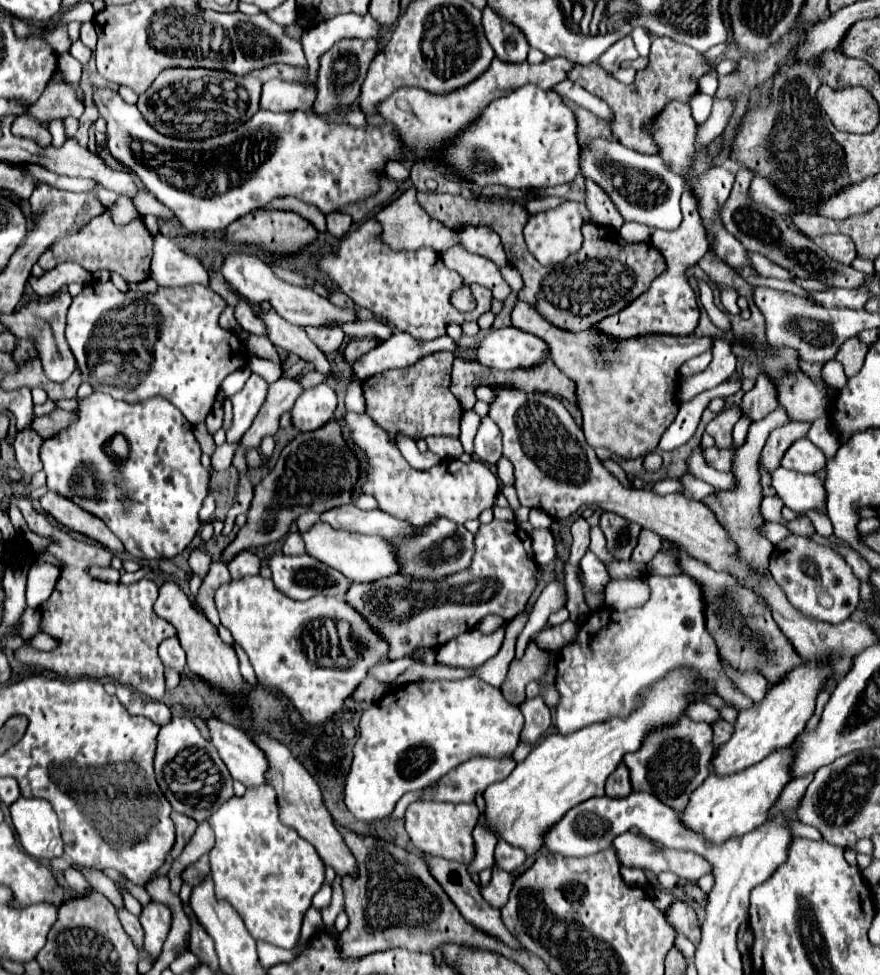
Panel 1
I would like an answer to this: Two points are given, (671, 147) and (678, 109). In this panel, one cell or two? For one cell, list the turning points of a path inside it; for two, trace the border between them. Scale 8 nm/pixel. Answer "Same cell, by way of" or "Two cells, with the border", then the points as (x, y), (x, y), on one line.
Same cell, by way of (673, 128)

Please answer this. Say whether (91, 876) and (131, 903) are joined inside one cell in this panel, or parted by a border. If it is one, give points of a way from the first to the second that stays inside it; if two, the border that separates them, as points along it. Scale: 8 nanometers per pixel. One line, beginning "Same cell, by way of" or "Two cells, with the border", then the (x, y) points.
Two cells, with the border (115, 884), (118, 892), (122, 895), (124, 907)

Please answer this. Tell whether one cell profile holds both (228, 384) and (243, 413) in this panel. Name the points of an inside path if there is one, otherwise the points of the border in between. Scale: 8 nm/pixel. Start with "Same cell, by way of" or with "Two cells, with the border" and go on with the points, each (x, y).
Two cells, with the border (230, 398), (234, 394), (237, 394), (238, 392), (240, 392), (240, 390), (242, 390), (244, 384), (248, 381), (248, 378), (251, 376), (251, 373)

